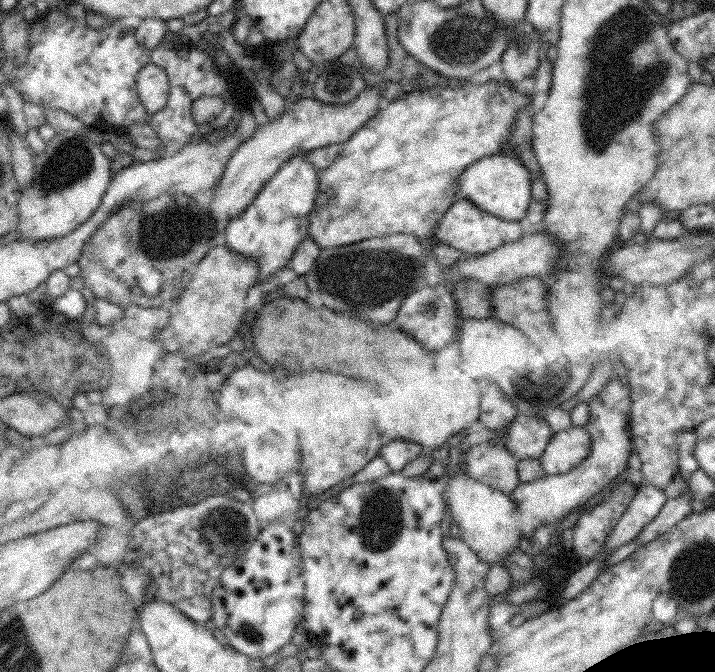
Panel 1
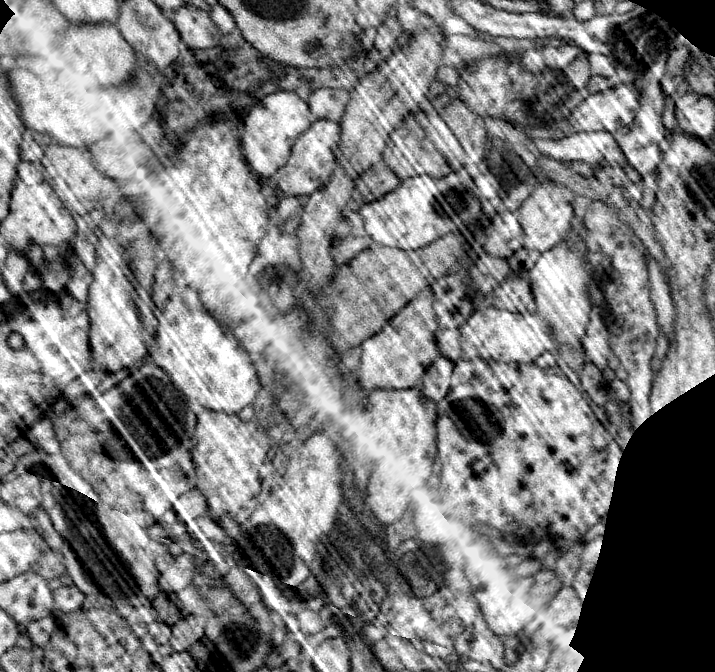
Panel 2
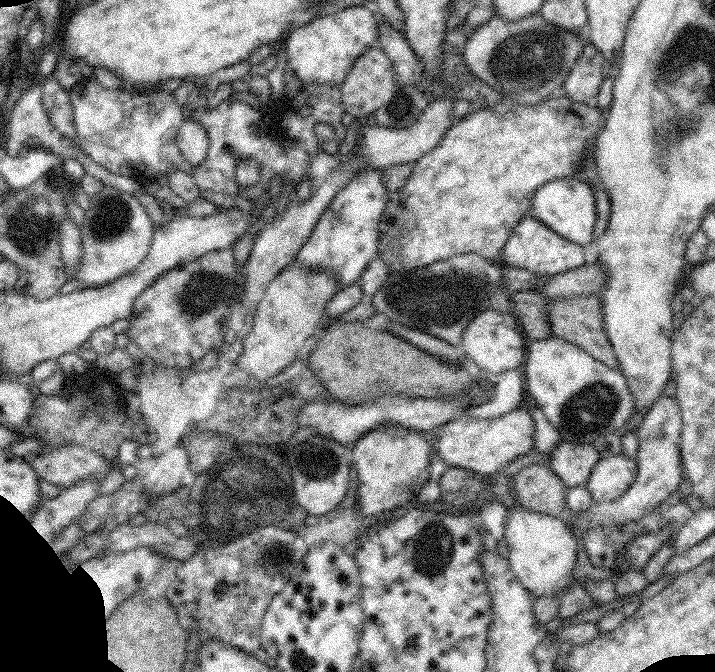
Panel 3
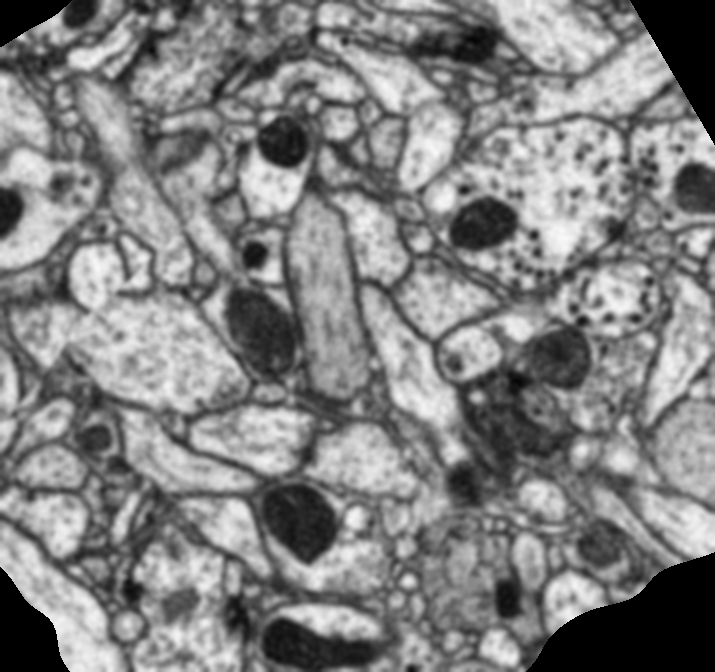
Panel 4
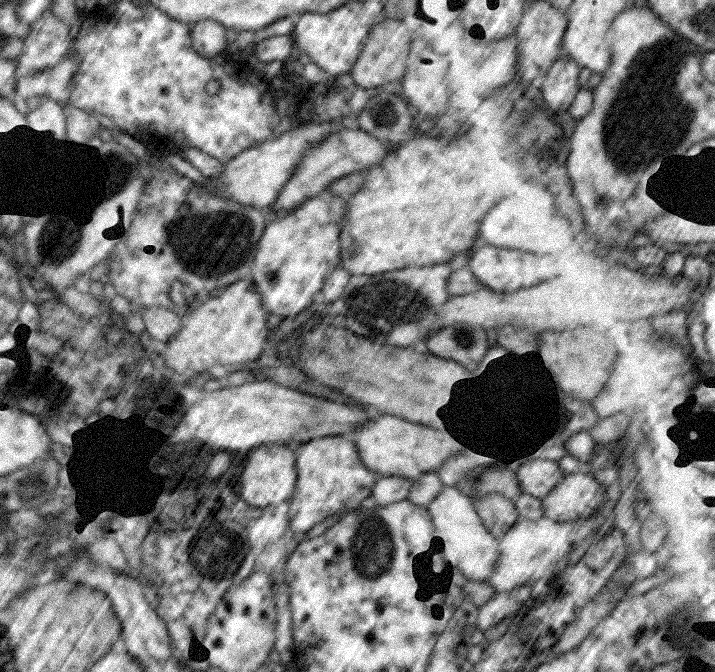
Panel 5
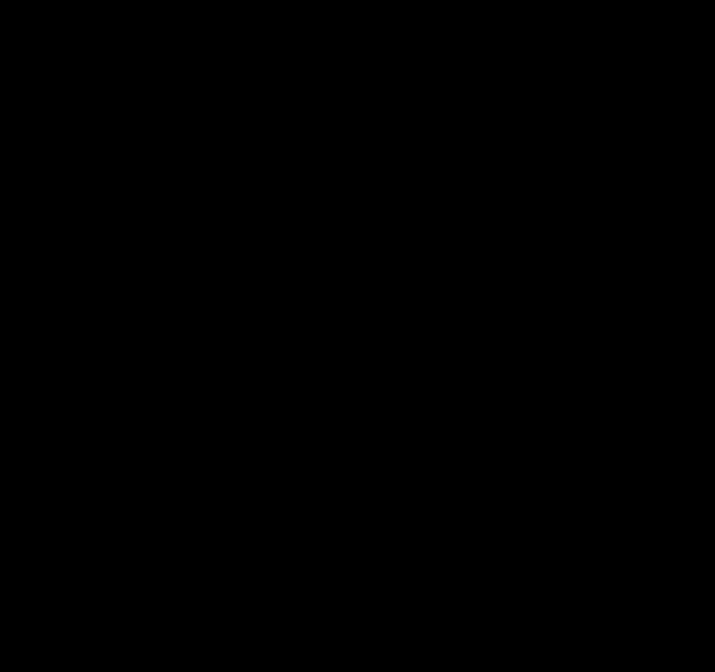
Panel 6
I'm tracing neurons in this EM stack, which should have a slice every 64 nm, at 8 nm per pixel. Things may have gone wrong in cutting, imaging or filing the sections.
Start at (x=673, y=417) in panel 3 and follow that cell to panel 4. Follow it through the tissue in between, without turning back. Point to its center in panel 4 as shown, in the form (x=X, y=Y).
(x=398, y=83)

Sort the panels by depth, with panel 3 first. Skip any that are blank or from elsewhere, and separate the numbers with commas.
3, 1, 4, 5, 2

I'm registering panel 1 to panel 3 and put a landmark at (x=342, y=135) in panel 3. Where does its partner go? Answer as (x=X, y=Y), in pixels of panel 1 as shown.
(x=301, y=81)

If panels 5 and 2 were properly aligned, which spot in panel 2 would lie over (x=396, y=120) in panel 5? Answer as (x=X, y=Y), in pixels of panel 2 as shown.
(x=138, y=197)

